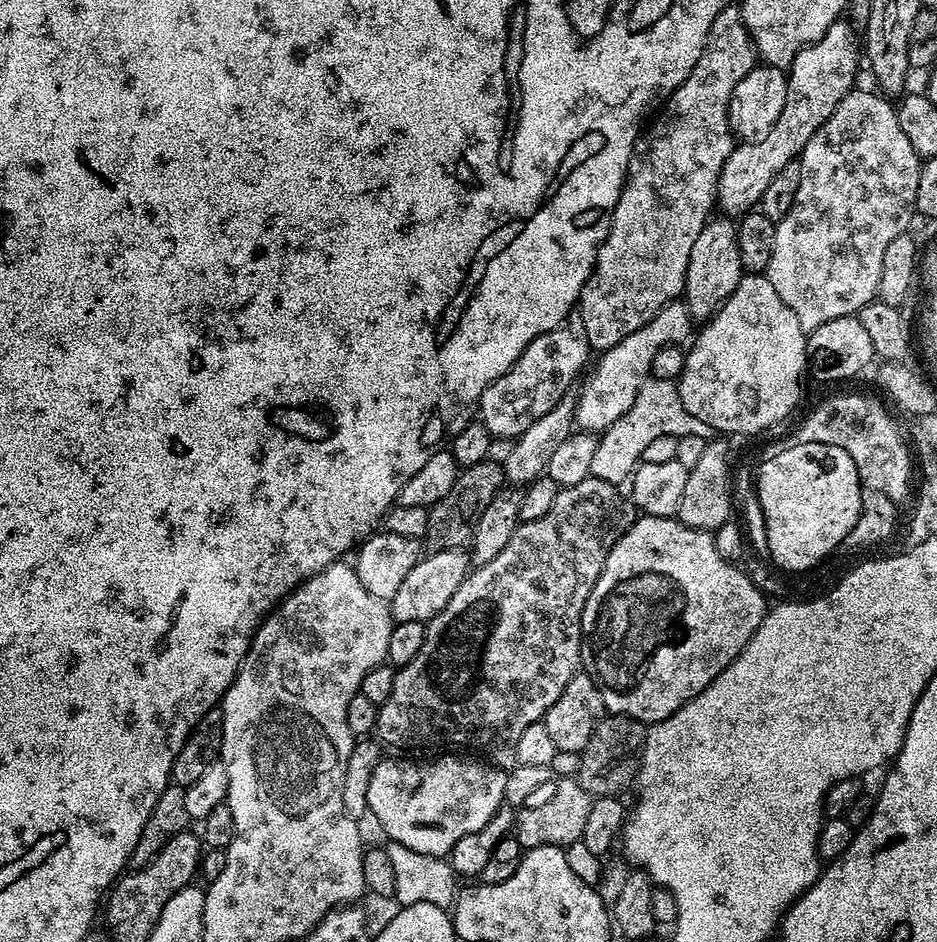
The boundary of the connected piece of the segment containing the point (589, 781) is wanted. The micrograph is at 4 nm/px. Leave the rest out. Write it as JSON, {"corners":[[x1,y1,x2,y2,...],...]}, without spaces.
{"corners":[[606,714,594,726,590,742,578,753,580,765,574,772,574,779,586,790,589,796,620,796,628,787,633,787,640,771,640,760,644,757,644,743,648,733,643,720,629,716]]}

